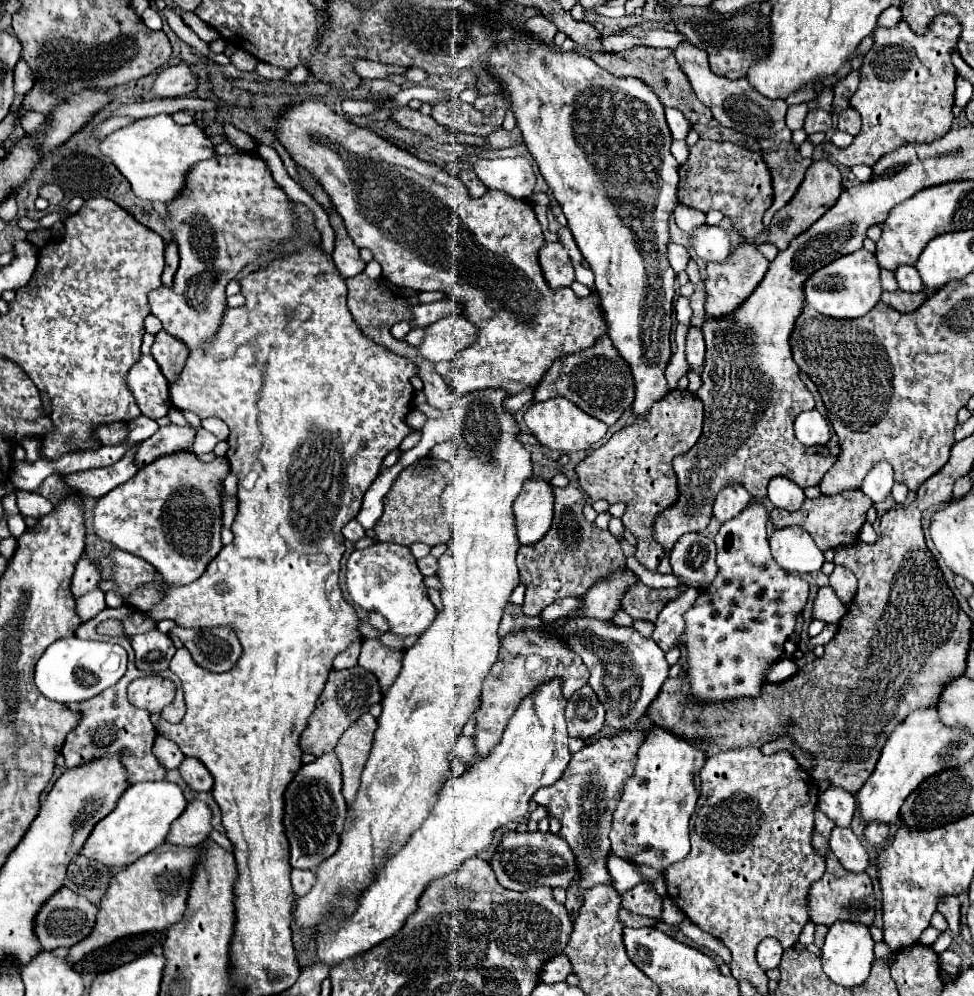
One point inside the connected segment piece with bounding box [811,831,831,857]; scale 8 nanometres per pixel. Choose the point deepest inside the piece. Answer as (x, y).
(820, 843)

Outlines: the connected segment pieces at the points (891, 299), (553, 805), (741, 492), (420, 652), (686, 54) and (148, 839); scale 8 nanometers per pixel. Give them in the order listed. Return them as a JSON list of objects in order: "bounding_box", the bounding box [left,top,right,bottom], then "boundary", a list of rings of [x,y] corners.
[{"bounding_box":[883,291,927,313],"boundary":[[[885,291],[883,293],[883,303],[889,307],[895,307],[895,311],[903,311],[903,313],[917,309],[919,305],[923,305],[925,299],[927,299],[925,291],[921,291],[921,293],[905,293],[905,291],[889,293],[889,291]]]},{"bounding_box":[533,729,649,923],"boundary":[[[635,729],[587,743],[581,751],[573,753],[563,777],[555,781],[555,785],[539,789],[539,793],[533,797],[535,803],[547,807],[549,817],[561,821],[559,835],[571,845],[571,851],[575,853],[575,861],[579,865],[579,881],[567,887],[565,899],[565,909],[571,917],[571,923],[575,923],[575,917],[579,915],[579,889],[591,889],[591,885],[611,885],[611,875],[607,871],[607,859],[611,853],[611,813],[615,809],[615,801],[619,801],[623,793],[623,781],[627,781],[627,777],[631,777],[635,771],[635,753],[639,751],[639,745],[647,733],[649,729]]]},{"bounding_box":[713,485,751,523],"boundary":[[[727,485],[719,491],[719,497],[715,499],[713,517],[719,523],[725,523],[733,519],[737,513],[741,513],[747,501],[751,501],[751,495],[747,493],[747,489],[743,489],[743,485]]]},{"bounding_box":[293,389,531,969],"boundary":[[[483,389],[483,391],[475,391],[475,393],[467,393],[467,395],[459,395],[457,401],[451,405],[451,415],[453,417],[461,417],[461,431],[459,435],[453,439],[453,445],[457,449],[457,457],[453,461],[453,467],[457,469],[457,477],[449,483],[449,487],[443,491],[443,511],[445,511],[445,521],[451,525],[451,539],[447,543],[447,553],[439,559],[439,565],[441,565],[441,571],[437,573],[439,579],[443,581],[445,585],[445,591],[443,591],[443,601],[445,601],[445,609],[437,615],[437,619],[433,621],[431,629],[427,629],[427,633],[423,633],[419,637],[419,641],[409,647],[405,651],[405,657],[403,657],[403,667],[401,667],[401,673],[397,675],[395,683],[389,687],[385,699],[381,701],[383,705],[383,713],[379,717],[379,727],[375,731],[375,737],[373,737],[373,747],[371,747],[371,753],[369,753],[369,759],[363,767],[363,773],[361,773],[361,787],[359,787],[359,793],[357,793],[357,799],[355,803],[349,805],[349,813],[347,813],[347,819],[345,819],[345,831],[341,833],[341,843],[339,843],[339,849],[333,853],[333,857],[329,857],[327,861],[323,861],[319,867],[317,867],[317,873],[315,873],[315,885],[313,889],[301,897],[297,901],[297,909],[295,909],[295,929],[293,929],[293,935],[295,935],[295,951],[297,951],[297,963],[299,967],[303,969],[305,965],[309,965],[311,961],[316,961],[316,937],[317,937],[317,926],[323,922],[324,917],[327,914],[341,914],[342,916],[350,916],[358,907],[358,898],[363,892],[363,885],[367,885],[367,881],[371,881],[371,877],[375,877],[375,869],[379,869],[379,861],[383,861],[383,857],[387,857],[387,853],[391,853],[391,845],[399,845],[399,841],[407,841],[407,837],[421,825],[421,821],[427,817],[427,813],[431,811],[431,805],[435,805],[437,797],[439,797],[439,791],[445,783],[445,775],[449,771],[449,751],[453,747],[453,741],[455,737],[459,737],[463,725],[467,723],[467,719],[471,717],[473,711],[477,711],[479,703],[481,703],[481,685],[483,685],[483,679],[487,677],[489,669],[493,667],[493,663],[497,661],[497,651],[499,651],[499,637],[497,637],[497,627],[499,627],[499,621],[501,621],[501,615],[503,615],[503,607],[509,603],[509,595],[511,591],[519,585],[519,573],[517,573],[517,565],[515,565],[515,555],[517,555],[517,549],[519,549],[519,539],[517,539],[517,533],[515,533],[515,513],[513,513],[513,503],[523,487],[523,481],[527,477],[531,477],[531,457],[529,457],[529,451],[521,445],[521,441],[517,439],[517,435],[521,433],[519,431],[519,425],[515,421],[515,417],[505,411],[503,407],[503,401],[507,399],[507,391],[505,389]]]},{"bounding_box":[675,45,811,227],"boundary":[[[677,45],[675,57],[677,57],[681,69],[685,71],[685,75],[689,77],[697,99],[711,109],[713,117],[721,125],[727,125],[729,129],[735,129],[743,135],[757,139],[761,149],[765,149],[761,155],[767,161],[767,167],[771,169],[771,179],[773,179],[773,205],[763,215],[763,225],[769,227],[773,213],[779,211],[781,207],[785,207],[793,199],[797,187],[801,185],[801,181],[805,177],[807,167],[811,165],[811,159],[801,157],[799,147],[791,141],[791,131],[785,125],[787,103],[771,101],[771,99],[763,97],[761,93],[755,93],[755,89],[751,89],[751,83],[747,79],[729,81],[729,79],[723,79],[723,77],[711,73],[707,53],[703,53],[701,49],[695,49],[693,45]]]},{"bounding_box":[79,781,187,867],"boundary":[[[167,781],[135,783],[117,801],[117,807],[95,825],[95,829],[91,831],[91,835],[83,845],[83,851],[79,853],[107,867],[127,867],[135,863],[139,857],[163,845],[171,821],[175,821],[185,811],[185,807],[187,801],[183,797],[183,791],[175,783],[167,783]]]}]

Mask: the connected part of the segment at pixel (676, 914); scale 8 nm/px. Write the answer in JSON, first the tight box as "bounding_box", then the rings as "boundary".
{"bounding_box":[661,897,685,925],"boundary":[[[667,897],[663,901],[663,913],[661,913],[661,921],[667,925],[679,925],[685,919],[685,915],[681,913],[681,909],[677,905],[673,905]]]}

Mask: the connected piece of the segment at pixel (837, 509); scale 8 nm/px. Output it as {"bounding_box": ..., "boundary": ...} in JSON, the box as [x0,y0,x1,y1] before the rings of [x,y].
{"bounding_box":[770,489,873,551],"boundary":[[[855,489],[855,491],[847,491],[847,493],[819,495],[817,499],[805,499],[801,509],[797,509],[795,513],[789,513],[785,509],[774,508],[771,511],[770,518],[777,529],[789,527],[789,525],[803,527],[813,537],[817,547],[821,551],[827,551],[827,549],[837,549],[837,547],[853,545],[857,541],[859,529],[863,527],[865,515],[871,509],[871,505],[873,505],[873,501],[869,497],[865,497],[861,493],[861,489]]]}

